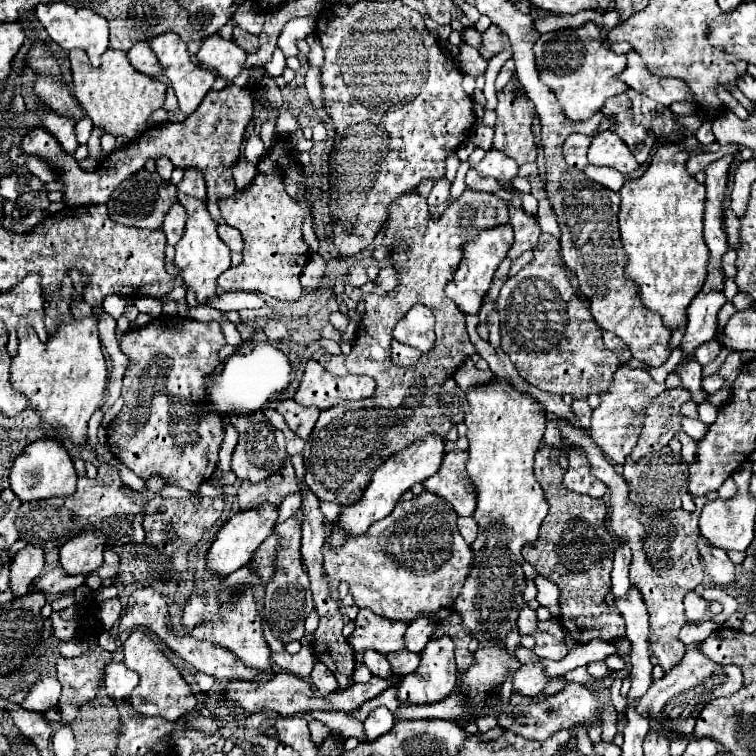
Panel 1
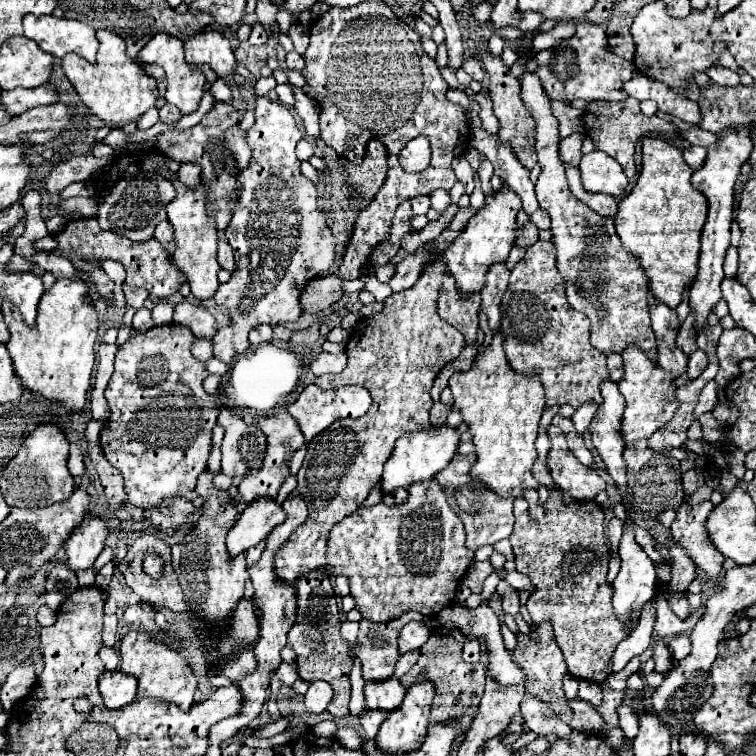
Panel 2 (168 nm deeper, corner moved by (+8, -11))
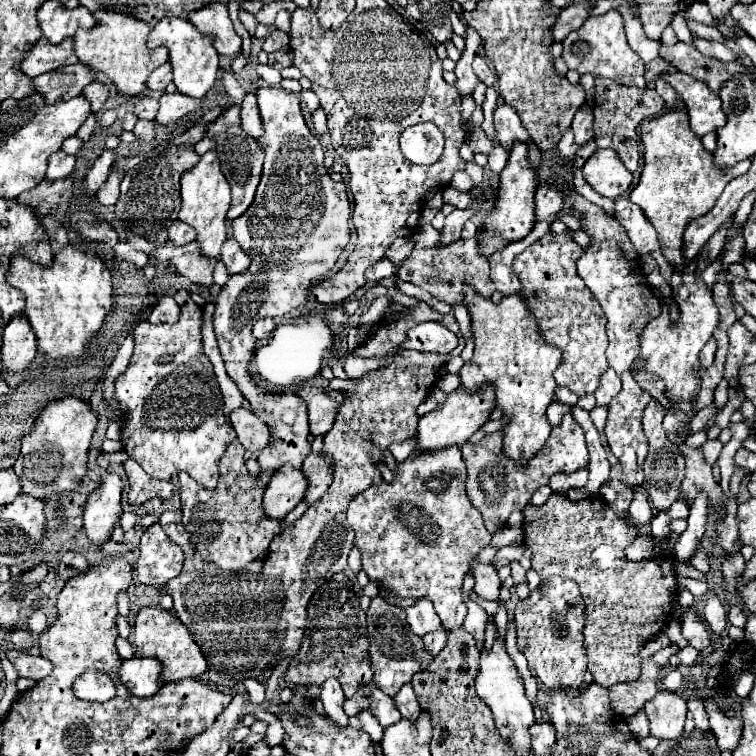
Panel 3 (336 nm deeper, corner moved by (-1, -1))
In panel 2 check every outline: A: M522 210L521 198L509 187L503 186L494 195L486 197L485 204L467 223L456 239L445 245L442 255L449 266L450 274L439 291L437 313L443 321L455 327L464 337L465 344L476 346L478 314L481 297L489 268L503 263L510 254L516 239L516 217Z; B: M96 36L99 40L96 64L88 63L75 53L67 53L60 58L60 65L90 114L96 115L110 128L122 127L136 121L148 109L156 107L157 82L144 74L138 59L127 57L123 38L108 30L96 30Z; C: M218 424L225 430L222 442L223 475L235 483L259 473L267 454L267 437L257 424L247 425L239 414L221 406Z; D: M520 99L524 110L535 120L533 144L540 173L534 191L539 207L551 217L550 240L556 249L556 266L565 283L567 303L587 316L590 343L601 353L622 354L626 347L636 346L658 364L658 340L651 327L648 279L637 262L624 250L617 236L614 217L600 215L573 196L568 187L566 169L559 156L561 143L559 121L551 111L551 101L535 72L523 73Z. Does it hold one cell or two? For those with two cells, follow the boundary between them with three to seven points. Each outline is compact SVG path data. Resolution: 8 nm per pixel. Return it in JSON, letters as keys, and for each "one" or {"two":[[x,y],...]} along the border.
{"A":{"two":[[449,275],[455,281],[455,289],[463,297],[467,297],[476,291],[479,292]]},"B":"one","C":"one","D":"one"}

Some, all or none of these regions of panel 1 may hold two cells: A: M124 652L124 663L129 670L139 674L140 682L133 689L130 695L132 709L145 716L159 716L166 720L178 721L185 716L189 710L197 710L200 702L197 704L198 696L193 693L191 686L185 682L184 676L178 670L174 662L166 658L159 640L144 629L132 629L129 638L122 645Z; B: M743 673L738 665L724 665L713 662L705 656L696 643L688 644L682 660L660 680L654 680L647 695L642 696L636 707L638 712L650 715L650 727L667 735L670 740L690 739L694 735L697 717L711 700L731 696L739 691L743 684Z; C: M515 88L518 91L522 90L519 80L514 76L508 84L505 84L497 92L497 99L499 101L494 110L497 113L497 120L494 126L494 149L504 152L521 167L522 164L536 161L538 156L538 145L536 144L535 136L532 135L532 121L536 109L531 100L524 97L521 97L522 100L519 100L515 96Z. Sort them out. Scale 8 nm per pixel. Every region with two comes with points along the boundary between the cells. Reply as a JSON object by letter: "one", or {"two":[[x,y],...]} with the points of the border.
{"A":"one","B":"one","C":"one"}

